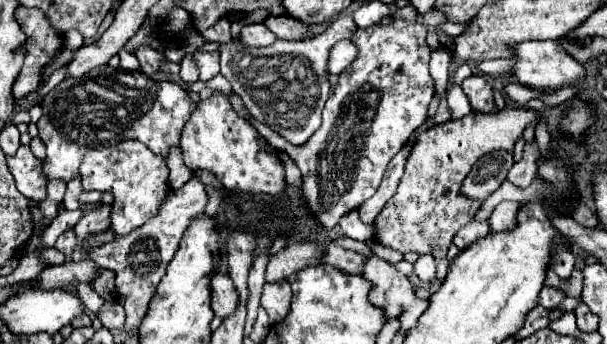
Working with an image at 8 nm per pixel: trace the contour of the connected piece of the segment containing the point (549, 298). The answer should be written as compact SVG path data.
M544 286L542 292L540 292L540 296L538 296L538 304L544 306L544 308L556 308L558 302L562 302L562 298L564 298L564 292L562 290Z

